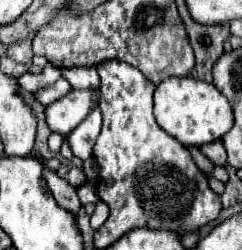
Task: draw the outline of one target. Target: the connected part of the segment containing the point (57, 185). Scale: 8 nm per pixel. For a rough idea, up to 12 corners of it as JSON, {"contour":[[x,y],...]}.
{"contour":[[44,169],[56,203],[78,215],[82,205],[76,187]]}

